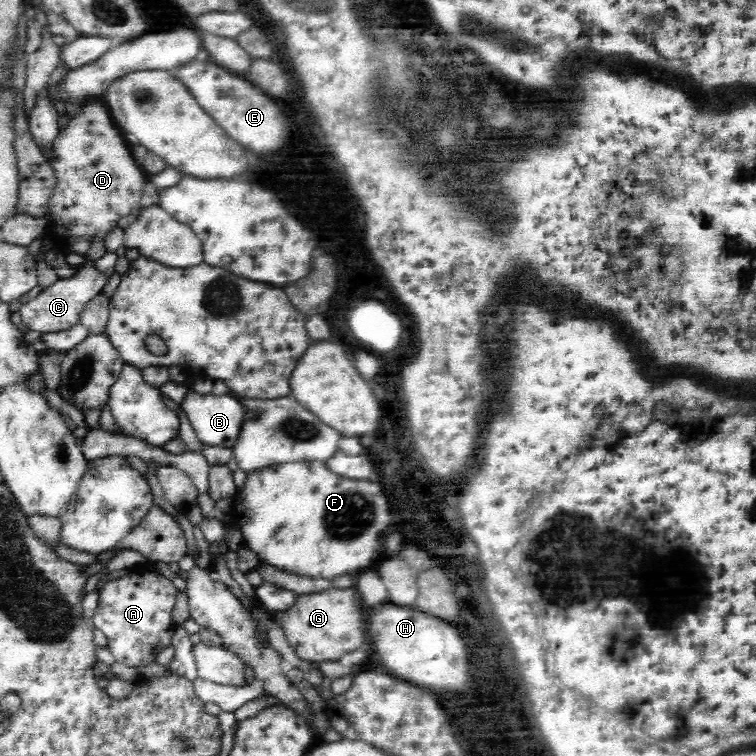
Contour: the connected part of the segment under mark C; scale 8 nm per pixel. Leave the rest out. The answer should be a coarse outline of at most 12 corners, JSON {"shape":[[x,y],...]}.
{"shape":[[93,263],[18,307],[32,332],[60,332],[102,293]]}

